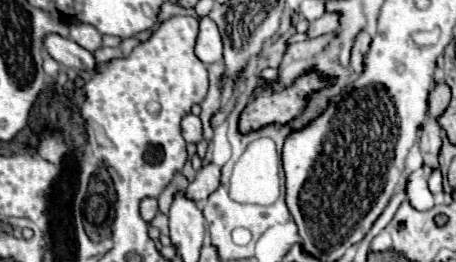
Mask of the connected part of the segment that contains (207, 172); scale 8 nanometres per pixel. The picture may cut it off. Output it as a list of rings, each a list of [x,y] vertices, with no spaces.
[[[214,164],[202,166],[202,170],[198,170],[196,178],[184,190],[184,196],[192,202],[204,202],[218,188],[218,184],[220,184],[220,168]]]

